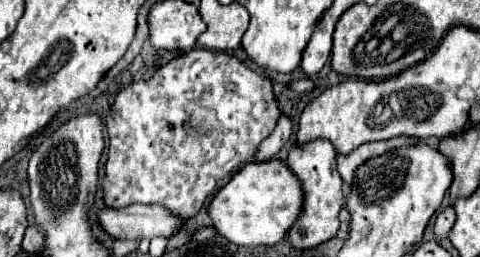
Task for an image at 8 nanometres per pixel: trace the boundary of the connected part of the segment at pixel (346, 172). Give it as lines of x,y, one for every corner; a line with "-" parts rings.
393,138
393,140
387,140
387,142
375,142
375,144
363,144
359,148
355,148
351,154
337,154
337,170
343,178
345,184
351,184
353,176
355,176
355,170
367,160
367,158
373,158
373,156
379,156
379,154
385,154
389,150
395,150
395,148
401,148
405,144
419,144
419,140
413,140
413,138

